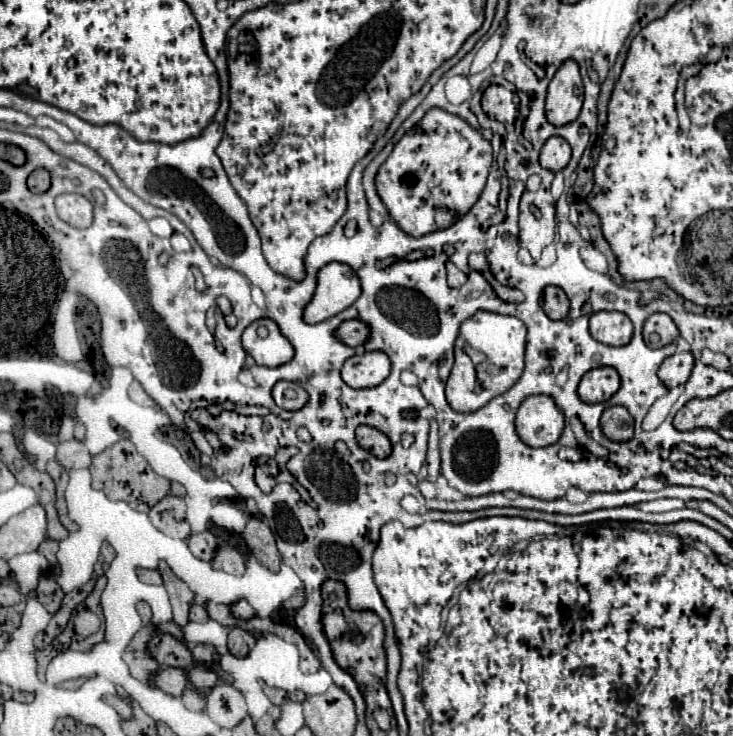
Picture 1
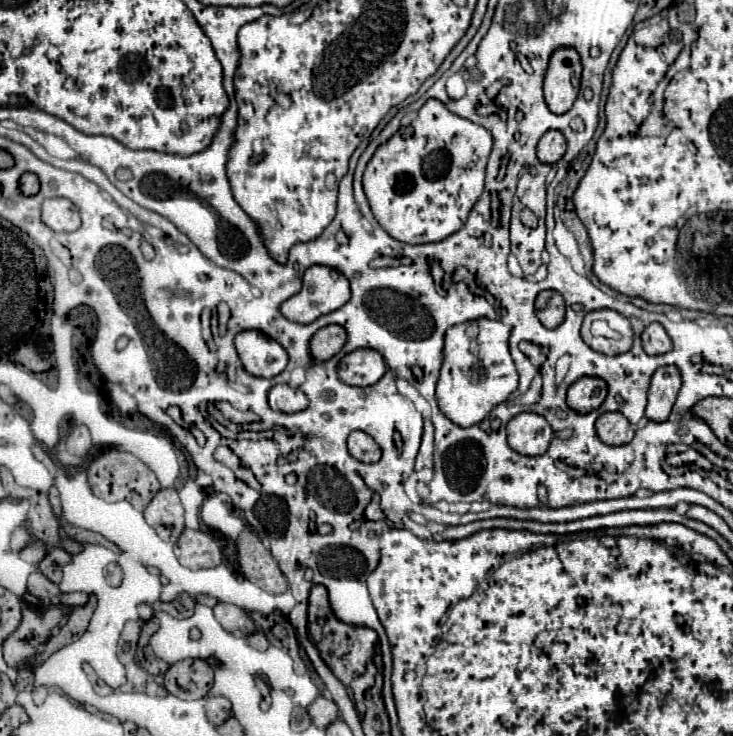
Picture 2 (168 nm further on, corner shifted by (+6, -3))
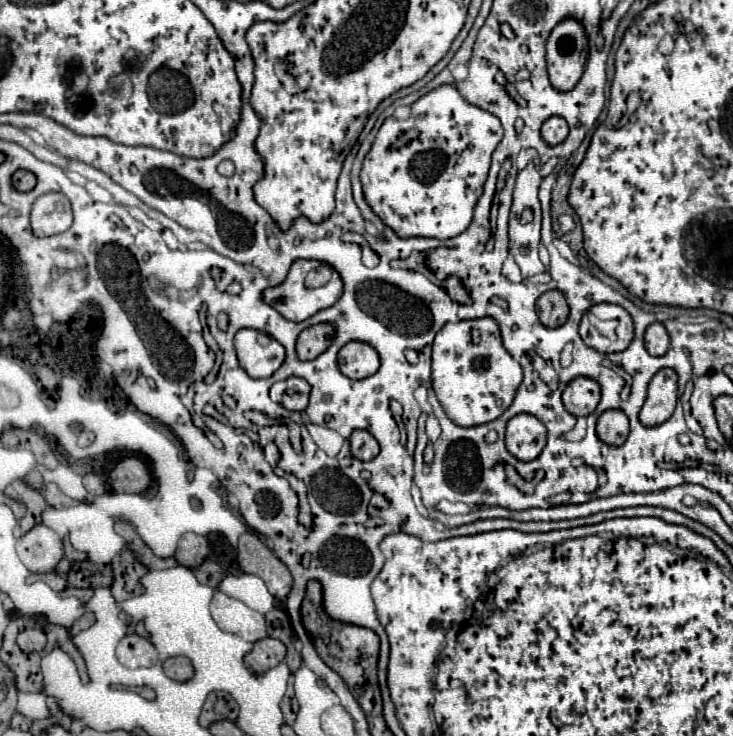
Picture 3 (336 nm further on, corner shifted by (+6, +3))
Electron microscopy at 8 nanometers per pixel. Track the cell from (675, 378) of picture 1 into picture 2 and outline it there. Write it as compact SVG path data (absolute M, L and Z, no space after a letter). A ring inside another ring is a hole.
M674 365L656 369L656 373L652 375L650 389L648 389L646 417L654 423L666 421L672 411L678 391L680 391L680 371Z

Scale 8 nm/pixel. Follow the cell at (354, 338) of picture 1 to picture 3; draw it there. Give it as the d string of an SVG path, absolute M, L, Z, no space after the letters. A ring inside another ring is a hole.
M318 323L308 329L304 329L296 341L296 351L298 359L316 359L320 353L324 353L330 343L334 341L336 327L332 323Z

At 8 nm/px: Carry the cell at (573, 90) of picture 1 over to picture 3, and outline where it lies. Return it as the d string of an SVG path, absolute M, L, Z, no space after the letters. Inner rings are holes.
M578 21L558 23L546 43L550 83L558 91L570 91L582 77L588 59L588 39Z

